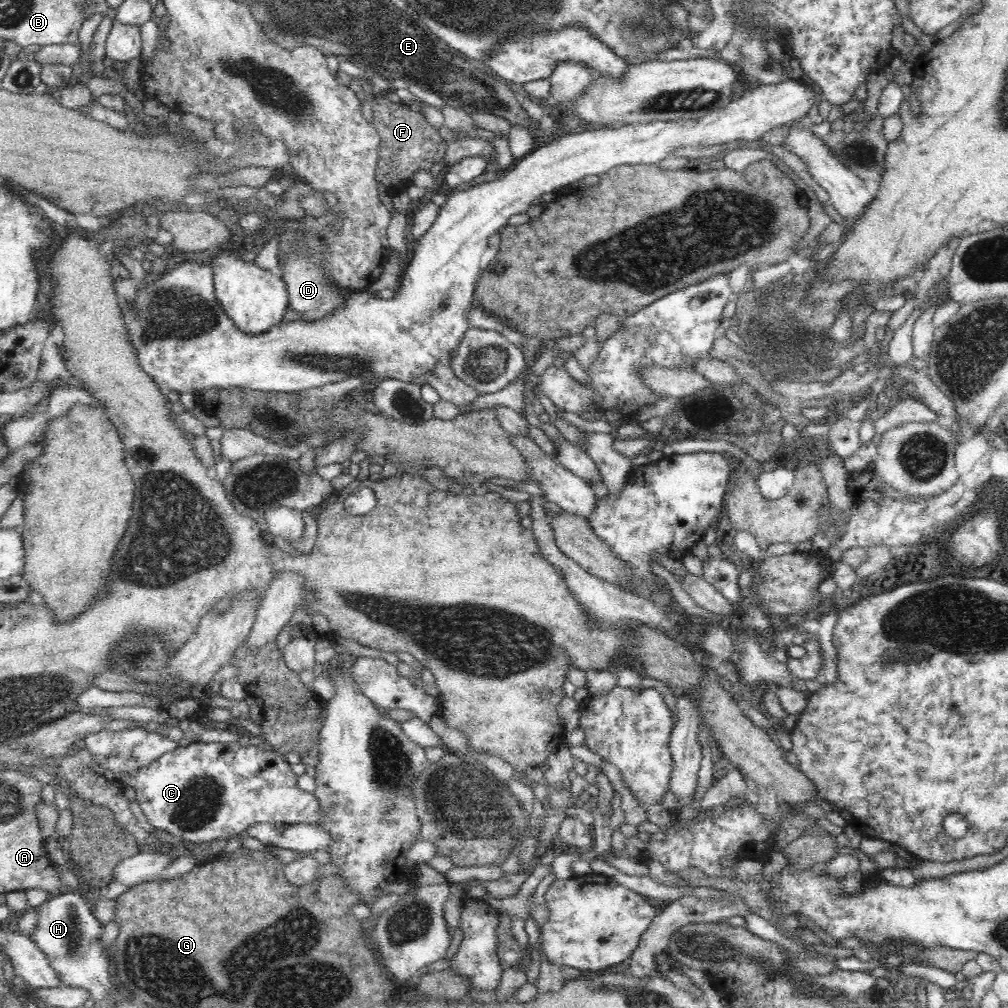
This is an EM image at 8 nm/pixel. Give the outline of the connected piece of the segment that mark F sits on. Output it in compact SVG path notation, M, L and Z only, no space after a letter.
M377 93L374 100L371 102L373 109L373 125L377 128L380 135L380 149L379 158L376 164L375 179L378 184L382 184L390 192L394 186L401 186L401 182L410 182L410 176L414 176L414 172L422 170L429 171L434 162L443 162L444 154L448 148L449 143L440 137L438 129L432 127L426 117L418 111L412 111L408 106L400 103L391 102L385 93Z

